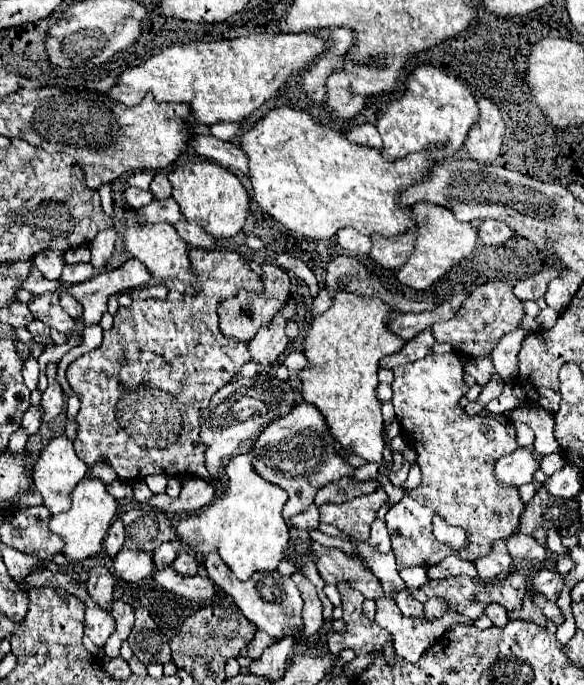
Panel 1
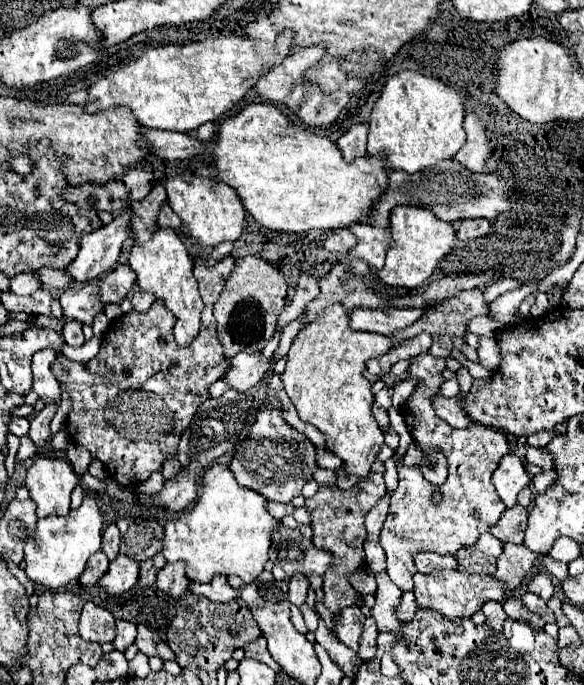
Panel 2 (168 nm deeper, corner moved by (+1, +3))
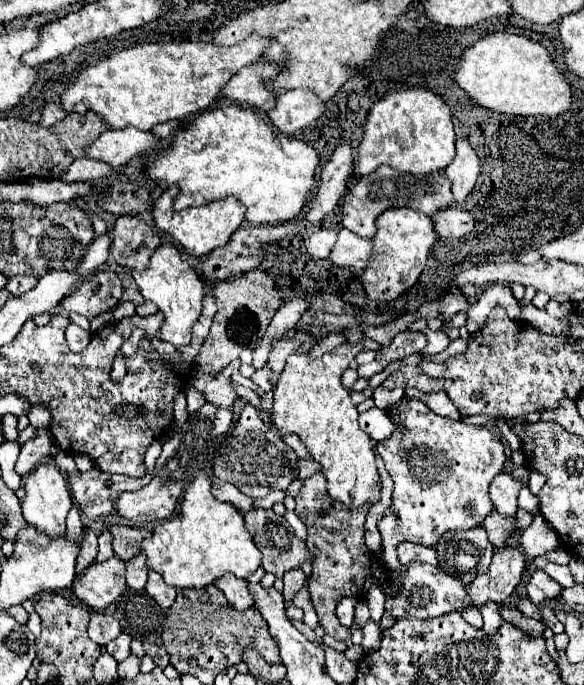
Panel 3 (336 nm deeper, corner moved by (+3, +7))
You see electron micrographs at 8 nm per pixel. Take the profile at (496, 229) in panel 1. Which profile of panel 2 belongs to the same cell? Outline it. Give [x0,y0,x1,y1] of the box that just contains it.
[456,218,490,240]

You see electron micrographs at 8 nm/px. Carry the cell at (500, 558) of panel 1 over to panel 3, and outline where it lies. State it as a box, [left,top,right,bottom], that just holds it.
[438,526,494,582]

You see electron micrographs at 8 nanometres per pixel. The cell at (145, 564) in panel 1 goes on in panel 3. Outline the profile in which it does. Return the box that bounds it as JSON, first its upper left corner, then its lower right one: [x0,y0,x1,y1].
[72,556,126,608]

